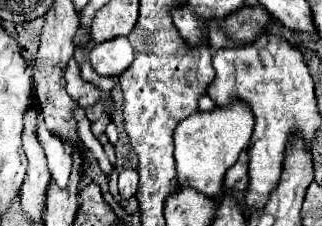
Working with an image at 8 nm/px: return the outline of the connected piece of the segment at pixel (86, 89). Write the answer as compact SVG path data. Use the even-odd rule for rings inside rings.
M71 58L65 68L65 82L67 82L69 96L83 108L93 106L101 98L101 92L81 78L81 70L79 70L79 64L75 62L75 58Z

